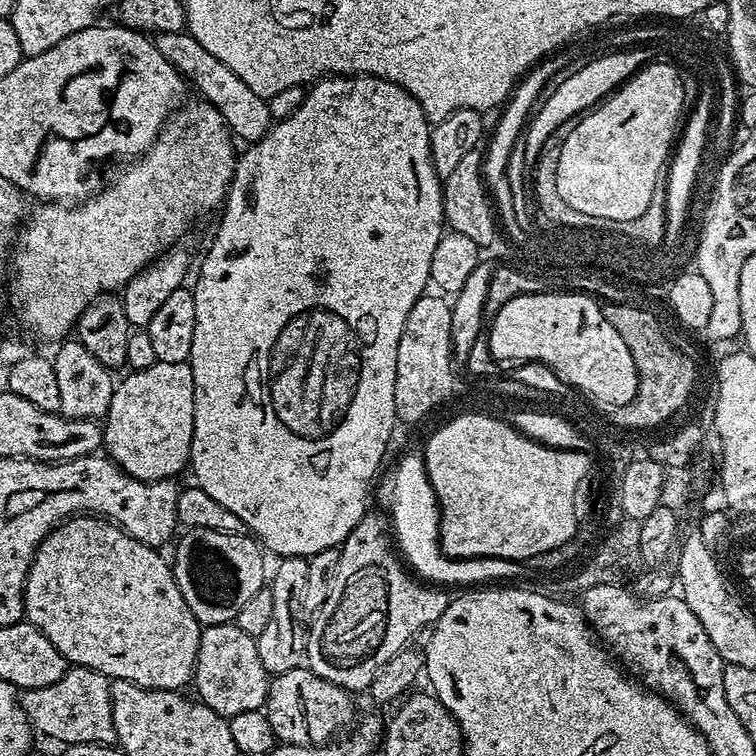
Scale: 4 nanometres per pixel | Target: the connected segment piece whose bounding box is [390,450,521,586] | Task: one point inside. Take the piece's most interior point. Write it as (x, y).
(415, 517)

